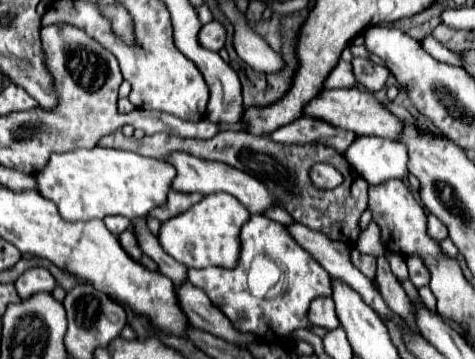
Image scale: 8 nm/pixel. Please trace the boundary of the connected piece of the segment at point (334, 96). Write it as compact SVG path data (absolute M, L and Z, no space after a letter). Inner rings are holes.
M322 88L316 98L312 98L304 108L302 108L304 116L328 122L330 126L354 132L358 136L380 136L380 138L390 138L396 140L402 132L402 120L396 118L394 114L390 114L370 92L358 90L358 88L348 88L348 90L326 90Z

